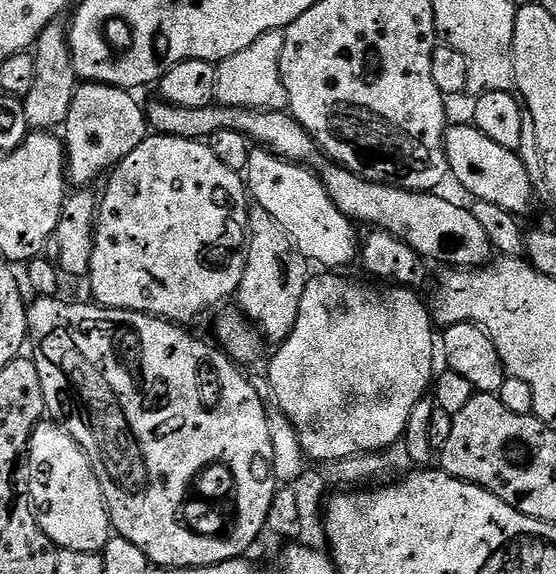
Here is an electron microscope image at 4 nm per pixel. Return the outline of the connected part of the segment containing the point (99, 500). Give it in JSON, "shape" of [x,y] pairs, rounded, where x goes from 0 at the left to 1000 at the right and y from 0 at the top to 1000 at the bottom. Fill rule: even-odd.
{"shape":[[[83,730],[61,747],[54,761],[50,784],[50,810],[54,803],[54,873],[67,904],[68,916],[94,939],[94,946],[106,956],[122,960],[158,960],[182,963],[201,934],[198,892],[191,889],[187,855],[180,855],[180,834],[173,834],[173,821],[165,821],[165,807],[158,793],[140,777],[137,765],[122,758],[110,740]]]}

